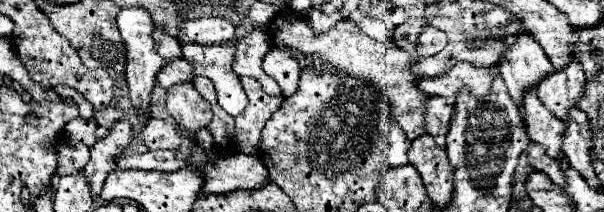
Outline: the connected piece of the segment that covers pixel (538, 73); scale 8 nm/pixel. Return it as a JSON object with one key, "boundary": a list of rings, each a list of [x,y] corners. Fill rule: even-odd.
{"boundary":[[[522,34],[516,36],[514,46],[506,50],[498,68],[524,118],[524,90],[536,90],[540,78],[548,78],[554,70],[548,56],[532,36]]]}

